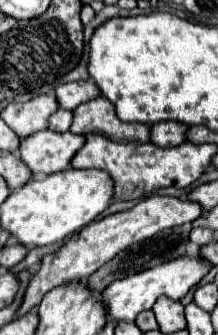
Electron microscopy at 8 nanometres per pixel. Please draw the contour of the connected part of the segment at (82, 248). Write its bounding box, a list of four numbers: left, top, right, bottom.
[18,195,202,317]

